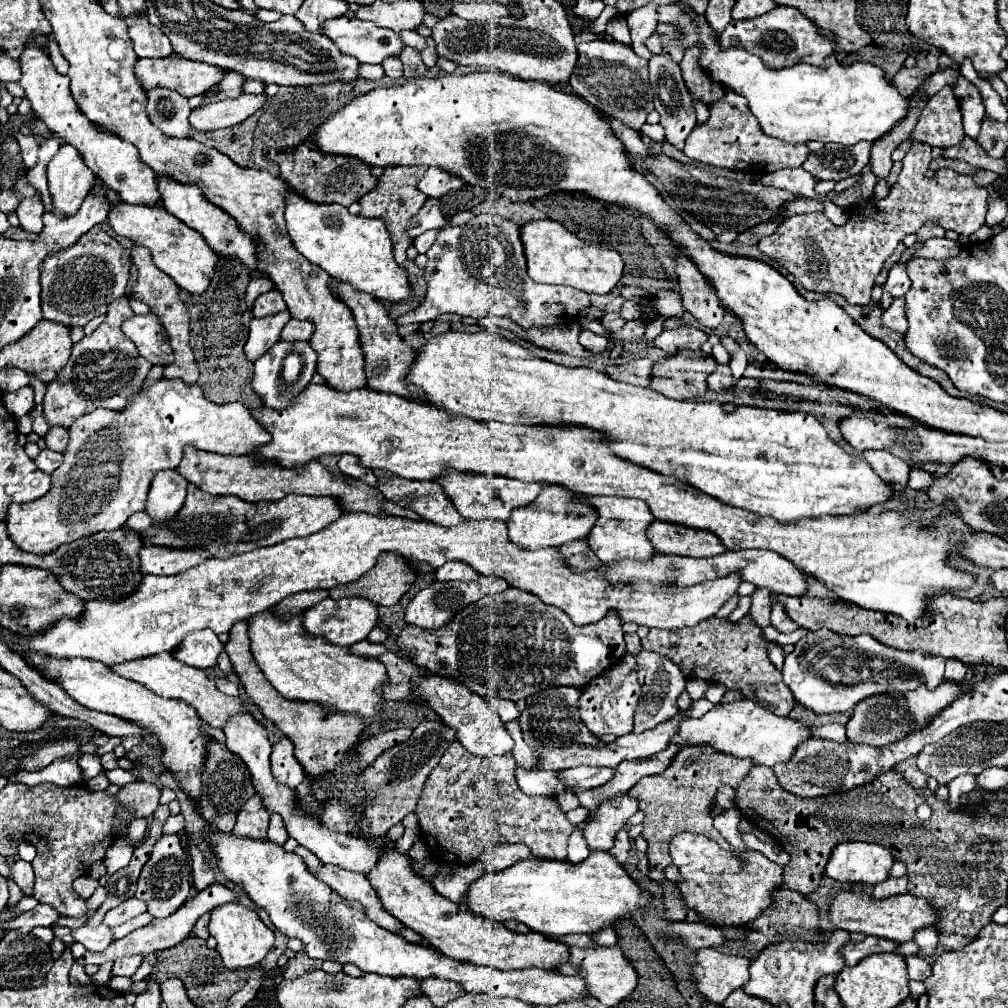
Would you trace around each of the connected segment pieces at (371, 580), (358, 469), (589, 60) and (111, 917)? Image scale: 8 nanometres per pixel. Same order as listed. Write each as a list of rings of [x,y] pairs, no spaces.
[[[384,551],[376,565],[362,575],[360,579],[346,583],[346,585],[338,585],[334,589],[330,589],[330,597],[332,599],[342,599],[342,597],[366,597],[370,601],[374,601],[376,605],[396,605],[402,595],[410,589],[410,585],[416,581],[418,573],[412,571],[410,561],[406,561],[404,557],[400,557],[398,553],[390,553]]]
[[[352,455],[340,457],[338,467],[340,467],[340,471],[342,471],[346,477],[352,477],[352,479],[358,479],[358,481],[368,483],[370,487],[376,487],[376,477],[374,477],[374,473],[372,473],[370,469],[364,469],[364,467],[356,461],[356,457],[352,457]]]
[[[592,41],[578,45],[578,63],[570,77],[570,85],[576,95],[590,105],[620,119],[632,129],[640,129],[646,123],[650,111],[654,111],[652,89],[648,83],[648,61],[638,57],[632,47],[614,41]]]
[[[132,897],[132,899],[128,899],[128,901],[120,903],[118,907],[110,909],[110,911],[104,915],[104,921],[102,921],[102,923],[108,925],[108,927],[114,927],[114,925],[122,925],[122,923],[126,923],[126,921],[130,921],[130,919],[142,915],[142,913],[146,913],[144,903],[140,903],[140,899],[136,899],[136,897]]]

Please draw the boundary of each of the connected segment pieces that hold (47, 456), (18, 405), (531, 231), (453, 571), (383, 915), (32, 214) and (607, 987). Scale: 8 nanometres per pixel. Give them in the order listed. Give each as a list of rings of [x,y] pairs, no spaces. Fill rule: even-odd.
[[[44,449],[44,451],[40,451],[40,455],[38,455],[34,461],[36,461],[36,465],[38,465],[40,471],[52,473],[56,467],[60,467],[60,463],[62,463],[62,453]]]
[[[26,385],[26,387],[18,389],[18,391],[6,393],[6,395],[2,397],[2,401],[4,401],[6,411],[8,411],[12,417],[16,417],[16,419],[18,419],[18,417],[26,415],[26,413],[32,409],[32,405],[34,405],[32,387],[30,387],[30,385]]]
[[[552,219],[528,221],[520,227],[520,239],[528,261],[528,275],[536,283],[570,285],[584,293],[610,293],[622,277],[622,257],[618,251],[588,245],[570,233],[562,223]]]
[[[448,561],[436,569],[438,581],[474,581],[476,575],[478,573],[462,561]]]
[[[324,865],[316,877],[324,883],[328,883],[342,899],[346,901],[358,901],[366,907],[366,913],[372,921],[376,921],[380,927],[398,933],[400,929],[404,929],[404,923],[400,919],[396,919],[392,913],[388,913],[380,901],[380,897],[376,895],[374,887],[370,885],[370,881],[362,875],[362,873],[354,873],[354,871],[346,871],[334,865]]]
[[[40,195],[22,199],[18,209],[16,209],[16,215],[20,219],[20,227],[28,233],[40,233],[42,231],[42,213],[44,213],[44,207],[40,201]]]
[[[572,947],[572,959],[568,961],[568,965],[564,965],[564,969],[560,969],[560,973],[584,977],[590,987],[590,993],[608,1007],[616,1007],[624,997],[628,997],[636,989],[638,983],[638,973],[624,957],[620,947],[594,947],[594,949]]]

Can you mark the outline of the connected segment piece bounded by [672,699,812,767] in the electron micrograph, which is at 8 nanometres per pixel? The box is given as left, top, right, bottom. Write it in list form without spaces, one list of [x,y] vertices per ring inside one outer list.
[[[744,699],[730,703],[726,707],[716,705],[712,711],[698,719],[686,719],[678,727],[678,735],[672,743],[678,745],[712,745],[718,751],[730,753],[734,757],[750,757],[756,765],[774,767],[792,759],[796,749],[812,739],[812,727],[808,723],[796,721],[792,717],[780,717],[758,705],[756,701]]]

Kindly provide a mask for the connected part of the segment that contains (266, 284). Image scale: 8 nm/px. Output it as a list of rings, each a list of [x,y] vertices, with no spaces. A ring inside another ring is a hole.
[[[260,275],[260,277],[252,279],[252,281],[248,283],[248,291],[246,291],[246,303],[248,303],[248,307],[252,307],[254,299],[256,299],[260,293],[270,291],[272,287],[274,287],[274,283],[272,283],[272,279],[268,279],[266,275]]]

